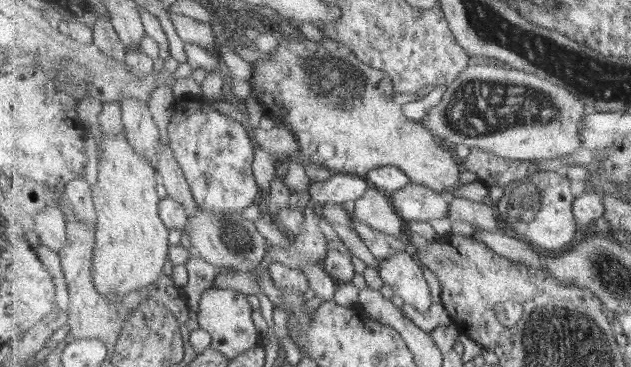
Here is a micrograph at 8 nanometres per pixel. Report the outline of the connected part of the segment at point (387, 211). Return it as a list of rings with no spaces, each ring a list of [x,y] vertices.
[[[371,185],[355,199],[355,219],[397,239],[405,239],[405,223],[397,214],[390,195]]]

